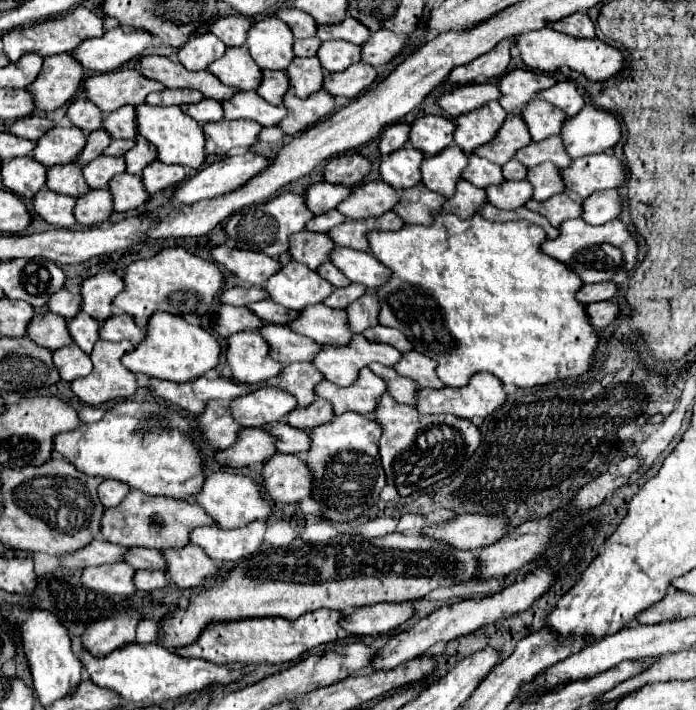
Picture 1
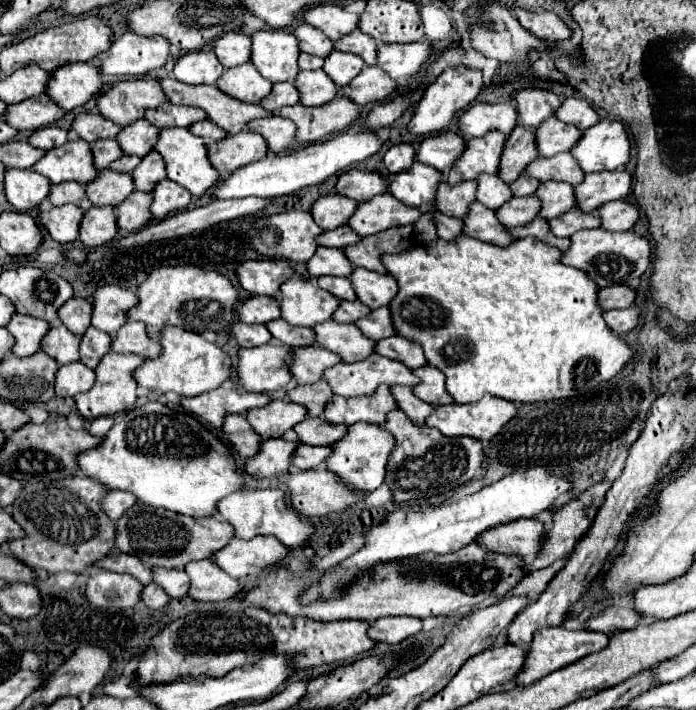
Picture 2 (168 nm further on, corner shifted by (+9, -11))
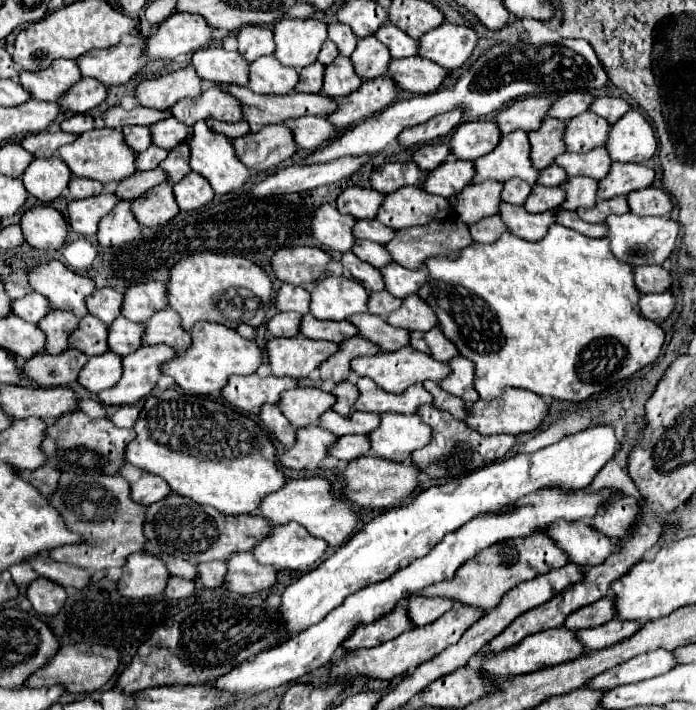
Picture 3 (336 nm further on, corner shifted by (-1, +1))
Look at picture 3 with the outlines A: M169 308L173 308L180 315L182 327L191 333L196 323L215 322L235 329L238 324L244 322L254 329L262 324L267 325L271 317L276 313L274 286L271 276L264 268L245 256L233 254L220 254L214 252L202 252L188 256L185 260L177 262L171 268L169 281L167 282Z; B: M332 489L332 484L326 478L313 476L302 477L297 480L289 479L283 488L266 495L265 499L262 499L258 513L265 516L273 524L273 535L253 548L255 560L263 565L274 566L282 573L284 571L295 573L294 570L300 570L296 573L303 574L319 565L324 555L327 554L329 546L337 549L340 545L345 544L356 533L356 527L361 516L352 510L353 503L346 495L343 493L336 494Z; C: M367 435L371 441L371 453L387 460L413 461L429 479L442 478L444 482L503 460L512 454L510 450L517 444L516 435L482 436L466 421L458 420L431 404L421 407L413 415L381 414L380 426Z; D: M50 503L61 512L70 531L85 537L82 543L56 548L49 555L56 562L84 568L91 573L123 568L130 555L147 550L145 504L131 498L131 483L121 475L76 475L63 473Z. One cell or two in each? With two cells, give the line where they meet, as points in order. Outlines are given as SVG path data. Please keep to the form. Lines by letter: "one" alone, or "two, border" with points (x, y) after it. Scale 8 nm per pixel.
A: one
B: two, border (273, 525), (289, 521), (300, 523), (312, 535), (321, 537), (329, 545)
C: two, border (416, 415), (431, 428), (431, 438), (429, 443), (418, 448), (410, 456), (411, 460)
D: one

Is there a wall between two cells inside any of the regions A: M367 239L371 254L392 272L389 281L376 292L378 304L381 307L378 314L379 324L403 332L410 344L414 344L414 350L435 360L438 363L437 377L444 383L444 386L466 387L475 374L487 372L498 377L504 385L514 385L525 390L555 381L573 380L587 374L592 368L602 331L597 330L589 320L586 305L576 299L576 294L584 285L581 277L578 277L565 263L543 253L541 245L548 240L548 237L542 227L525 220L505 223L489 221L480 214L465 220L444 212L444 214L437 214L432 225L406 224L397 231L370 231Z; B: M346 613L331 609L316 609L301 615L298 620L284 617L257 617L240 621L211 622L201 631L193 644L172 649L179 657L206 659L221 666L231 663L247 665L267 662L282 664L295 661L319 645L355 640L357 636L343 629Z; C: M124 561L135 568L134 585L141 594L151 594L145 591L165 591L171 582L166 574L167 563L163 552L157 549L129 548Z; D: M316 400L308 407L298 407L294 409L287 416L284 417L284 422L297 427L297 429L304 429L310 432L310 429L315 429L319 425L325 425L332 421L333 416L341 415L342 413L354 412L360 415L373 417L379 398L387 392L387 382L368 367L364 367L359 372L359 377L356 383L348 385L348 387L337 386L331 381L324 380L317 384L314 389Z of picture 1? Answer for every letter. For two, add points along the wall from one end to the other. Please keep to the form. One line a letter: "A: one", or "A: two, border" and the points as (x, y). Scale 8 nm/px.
A: one
B: one
C: two, border (136, 570), (145, 568), (165, 572)
D: two, border (316, 398), (325, 398), (335, 415)

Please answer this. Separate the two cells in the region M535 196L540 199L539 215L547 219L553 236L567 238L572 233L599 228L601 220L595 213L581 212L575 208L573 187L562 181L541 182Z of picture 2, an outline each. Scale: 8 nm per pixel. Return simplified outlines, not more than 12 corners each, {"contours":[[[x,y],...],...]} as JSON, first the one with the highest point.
{"contours":[[[541,182],[539,215],[554,219],[575,208],[573,187]],[[569,209],[547,219],[553,236],[567,238],[572,233],[599,228],[595,213]]]}

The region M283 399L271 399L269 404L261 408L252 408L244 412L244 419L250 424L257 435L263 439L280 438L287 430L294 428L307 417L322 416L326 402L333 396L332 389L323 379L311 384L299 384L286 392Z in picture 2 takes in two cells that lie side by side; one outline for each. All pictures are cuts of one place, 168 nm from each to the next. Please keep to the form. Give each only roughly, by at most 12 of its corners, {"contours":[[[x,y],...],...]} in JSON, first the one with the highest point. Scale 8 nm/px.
{"contours":[[[323,379],[299,384],[286,392],[307,417],[322,416],[333,396]],[[271,399],[243,414],[263,439],[280,438],[307,418],[300,404]]]}

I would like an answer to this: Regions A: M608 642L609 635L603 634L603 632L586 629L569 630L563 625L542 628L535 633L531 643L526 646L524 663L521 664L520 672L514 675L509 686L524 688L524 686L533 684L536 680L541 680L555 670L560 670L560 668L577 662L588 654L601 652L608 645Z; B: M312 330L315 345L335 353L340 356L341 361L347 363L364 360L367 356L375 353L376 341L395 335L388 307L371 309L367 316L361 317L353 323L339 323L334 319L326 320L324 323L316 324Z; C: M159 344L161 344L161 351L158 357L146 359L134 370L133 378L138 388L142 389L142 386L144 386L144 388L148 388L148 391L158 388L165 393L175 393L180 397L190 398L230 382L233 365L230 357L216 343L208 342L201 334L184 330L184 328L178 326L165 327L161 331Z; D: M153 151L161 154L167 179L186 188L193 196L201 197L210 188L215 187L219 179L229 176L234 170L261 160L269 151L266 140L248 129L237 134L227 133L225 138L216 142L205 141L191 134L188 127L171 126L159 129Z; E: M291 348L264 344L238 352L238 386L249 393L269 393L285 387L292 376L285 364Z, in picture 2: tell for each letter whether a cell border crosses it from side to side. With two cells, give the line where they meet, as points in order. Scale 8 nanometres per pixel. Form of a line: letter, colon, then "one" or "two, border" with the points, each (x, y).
A: one
B: two, border (353, 322), (364, 335), (375, 341)
C: one
D: two, border (207, 143), (206, 155), (208, 161), (223, 176)
E: one

